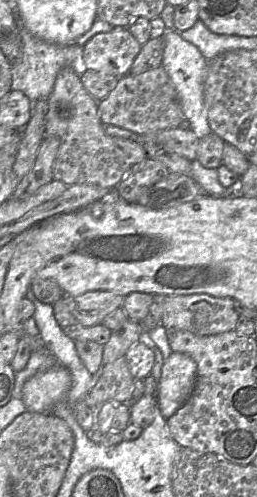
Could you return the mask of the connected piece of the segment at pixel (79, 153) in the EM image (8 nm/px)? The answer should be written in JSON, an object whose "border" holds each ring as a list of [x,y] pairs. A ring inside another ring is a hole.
{"border":[[[72,67],[60,70],[46,102],[44,138],[56,136],[60,139],[53,164],[53,180],[67,185],[87,184],[115,189],[132,166],[147,158],[145,149],[136,138],[122,139],[105,133],[98,115],[99,101],[86,91]]]}

